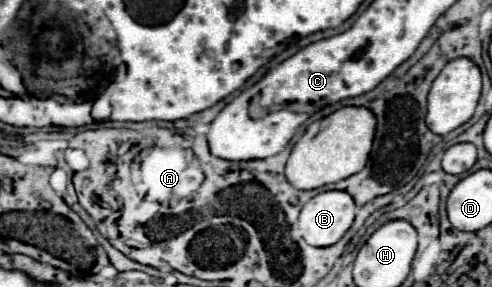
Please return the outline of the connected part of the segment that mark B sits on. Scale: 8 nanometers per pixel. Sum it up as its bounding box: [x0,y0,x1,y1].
[299,190,355,246]

